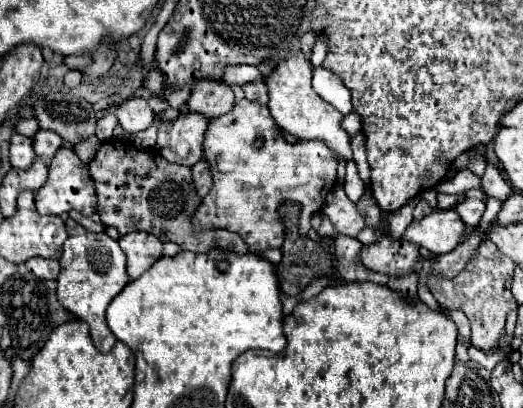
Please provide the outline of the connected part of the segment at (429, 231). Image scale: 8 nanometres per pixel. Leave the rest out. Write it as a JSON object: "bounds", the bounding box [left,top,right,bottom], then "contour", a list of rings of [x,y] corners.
{"bounds":[403,209,467,253],"contour":[[[437,209],[421,221],[413,221],[403,235],[431,253],[449,253],[459,245],[465,229],[467,227],[455,209]]]}

